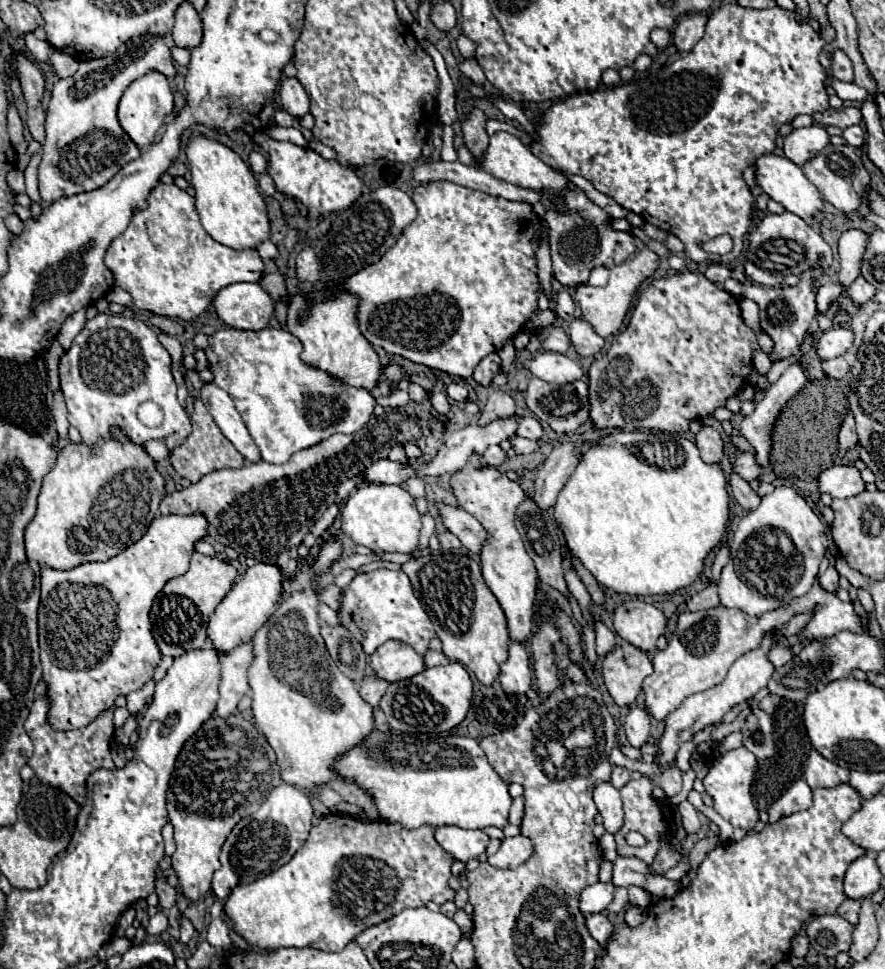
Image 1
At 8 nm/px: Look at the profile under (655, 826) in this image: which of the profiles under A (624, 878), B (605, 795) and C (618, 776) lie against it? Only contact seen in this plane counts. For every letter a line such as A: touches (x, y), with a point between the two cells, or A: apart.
A: touches (635, 857)
B: touches (622, 810)
C: touches (625, 784)

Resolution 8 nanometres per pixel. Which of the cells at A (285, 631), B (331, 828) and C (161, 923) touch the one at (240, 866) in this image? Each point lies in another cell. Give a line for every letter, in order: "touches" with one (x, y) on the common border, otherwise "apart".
A: touches (293, 785)
B: touches (272, 871)
C: apart

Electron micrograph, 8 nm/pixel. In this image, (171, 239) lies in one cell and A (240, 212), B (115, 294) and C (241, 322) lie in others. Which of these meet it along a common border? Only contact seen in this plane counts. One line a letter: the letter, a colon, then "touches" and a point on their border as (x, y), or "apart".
A: touches (211, 235)
B: touches (127, 293)
C: touches (229, 284)

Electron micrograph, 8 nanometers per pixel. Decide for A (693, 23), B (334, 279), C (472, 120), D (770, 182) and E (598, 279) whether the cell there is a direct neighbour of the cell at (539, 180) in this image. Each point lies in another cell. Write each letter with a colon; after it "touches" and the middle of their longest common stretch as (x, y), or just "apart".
A: apart
B: apart
C: touches (484, 149)
D: apart
E: apart

